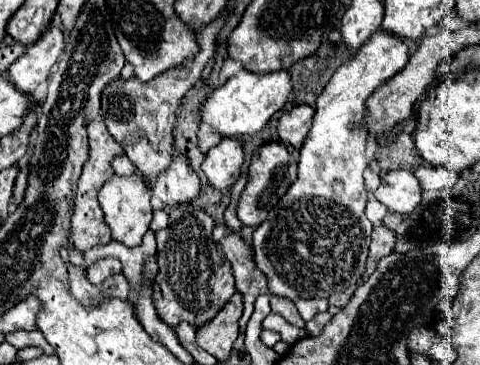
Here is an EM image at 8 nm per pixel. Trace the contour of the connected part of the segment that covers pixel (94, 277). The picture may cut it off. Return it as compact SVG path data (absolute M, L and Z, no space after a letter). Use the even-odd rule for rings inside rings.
M103 257L103 259L95 261L93 265L89 265L89 269L87 269L89 281L95 285L105 281L113 273L121 273L121 265L119 265L119 261L115 261L115 257Z

